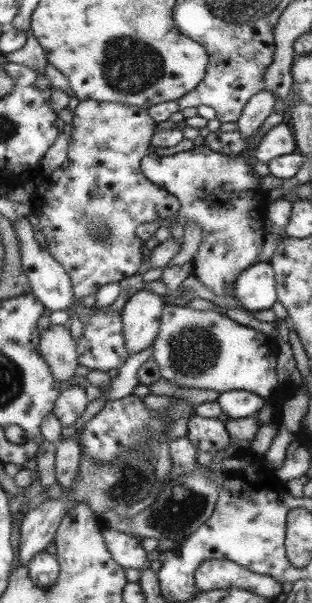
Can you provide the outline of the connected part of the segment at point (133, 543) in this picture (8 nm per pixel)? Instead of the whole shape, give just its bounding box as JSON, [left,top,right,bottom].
[100,526,152,571]

